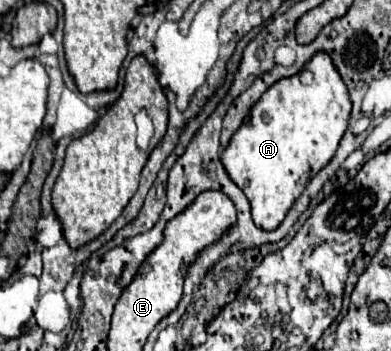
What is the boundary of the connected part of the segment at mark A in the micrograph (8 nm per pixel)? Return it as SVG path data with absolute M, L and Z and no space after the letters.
M325 52L315 54L305 64L301 74L275 82L261 96L261 100L251 108L251 114L243 120L241 128L233 134L229 146L221 152L221 162L229 178L243 190L251 204L251 216L255 226L259 226L261 230L275 230L283 222L297 198L297 190L303 190L299 188L299 178L313 178L321 168L331 162L337 152L339 140L347 130L350 114L351 100L347 88Z

